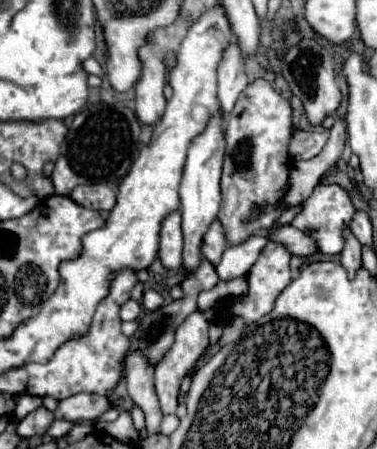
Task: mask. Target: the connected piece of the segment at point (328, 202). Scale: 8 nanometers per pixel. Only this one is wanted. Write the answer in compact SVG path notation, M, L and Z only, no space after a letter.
M318 185L318 187L314 187L314 193L304 201L304 211L290 225L304 231L310 237L314 237L320 253L338 255L338 253L342 253L342 247L346 243L342 231L346 231L346 227L350 227L354 213L356 213L356 207L352 205L350 197L346 195L346 191L342 187L338 187L338 185Z

